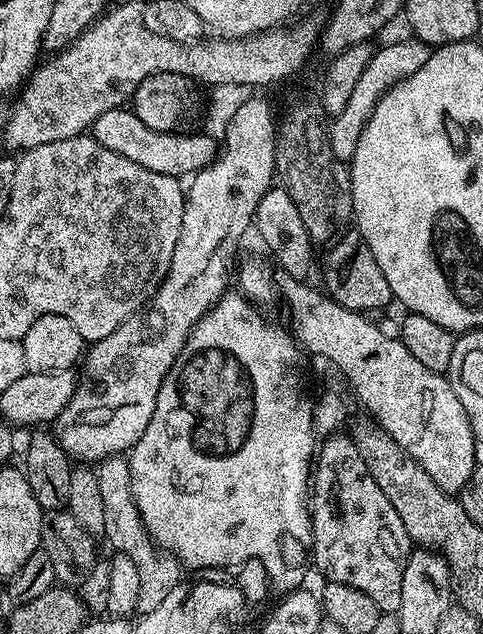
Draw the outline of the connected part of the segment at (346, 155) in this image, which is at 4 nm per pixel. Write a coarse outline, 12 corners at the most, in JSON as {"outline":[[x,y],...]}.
{"outline":[[420,40],[377,48],[329,142],[352,161],[363,126],[399,81],[415,74],[433,50]]}

